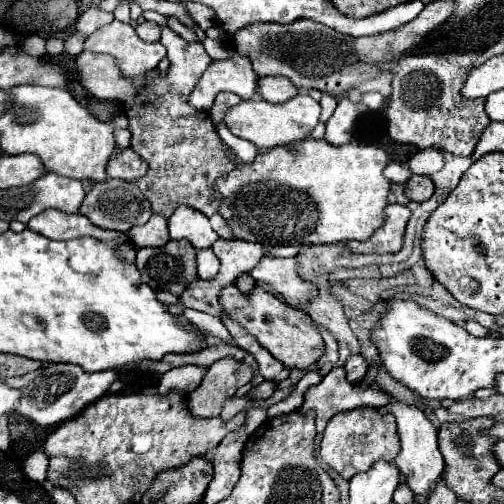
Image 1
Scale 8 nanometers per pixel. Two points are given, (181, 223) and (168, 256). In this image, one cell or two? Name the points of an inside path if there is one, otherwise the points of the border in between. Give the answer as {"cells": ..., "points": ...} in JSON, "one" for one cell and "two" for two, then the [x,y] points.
{"cells":"two","points":[[171,239],[184,239],[185,241],[192,243],[192,246],[195,246],[197,249]]}

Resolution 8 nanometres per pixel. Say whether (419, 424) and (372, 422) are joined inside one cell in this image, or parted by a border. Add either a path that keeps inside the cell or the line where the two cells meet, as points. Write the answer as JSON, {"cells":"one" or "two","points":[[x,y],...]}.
{"cells":"two","points":[[375,408],[381,415],[392,413],[396,419],[401,450],[393,463]]}

